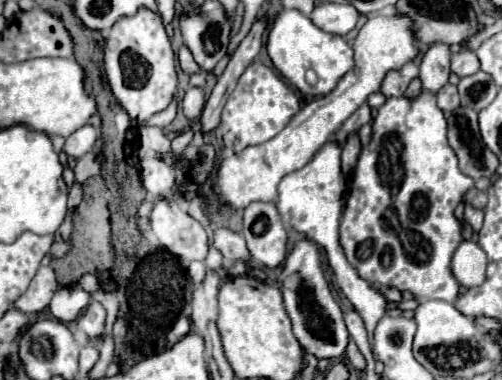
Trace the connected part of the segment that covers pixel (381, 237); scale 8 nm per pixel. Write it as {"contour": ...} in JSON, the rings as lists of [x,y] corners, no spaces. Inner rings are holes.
{"contour":[[[423,91],[419,97],[415,99],[407,99],[407,97],[389,97],[381,107],[379,113],[373,121],[373,137],[371,143],[367,147],[363,147],[355,173],[351,177],[351,185],[349,185],[349,197],[345,199],[345,211],[343,211],[343,221],[341,221],[341,245],[345,249],[347,261],[351,265],[355,265],[355,269],[359,269],[359,275],[371,283],[379,283],[383,287],[397,287],[399,291],[411,291],[415,295],[415,299],[419,301],[427,301],[427,299],[443,299],[443,301],[453,301],[459,295],[459,283],[455,281],[455,277],[451,275],[451,271],[447,271],[447,265],[451,261],[451,255],[455,253],[455,249],[459,247],[459,243],[463,241],[461,237],[461,221],[455,217],[455,207],[463,201],[465,191],[469,191],[473,187],[473,179],[463,175],[459,165],[457,165],[457,157],[455,151],[451,149],[451,145],[447,143],[447,121],[443,117],[443,111],[437,107],[437,95],[431,91]],[[433,267],[441,267],[445,269],[445,281],[433,285]]]}

